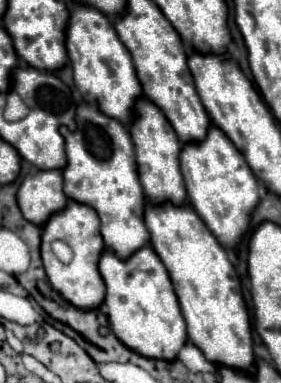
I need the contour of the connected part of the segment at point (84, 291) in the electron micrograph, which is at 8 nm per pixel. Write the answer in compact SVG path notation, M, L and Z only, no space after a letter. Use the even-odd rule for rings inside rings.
M68 200L68 206L62 212L56 212L42 228L42 262L44 262L46 276L52 288L58 290L78 310L96 310L106 298L106 286L98 272L98 260L102 252L104 252L104 242L100 236L100 220L98 220L96 210L92 210L86 204ZM54 240L64 240L74 250L74 258L70 264L62 264L52 254L50 244Z

